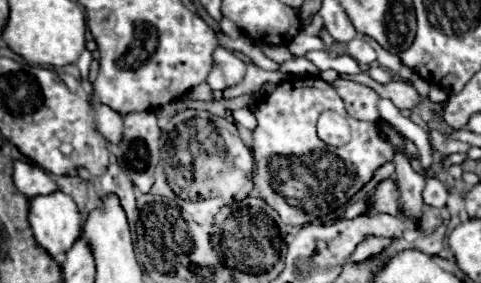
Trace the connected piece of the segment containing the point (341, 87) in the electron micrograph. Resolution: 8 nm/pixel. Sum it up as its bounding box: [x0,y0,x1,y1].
[333,78,379,122]

